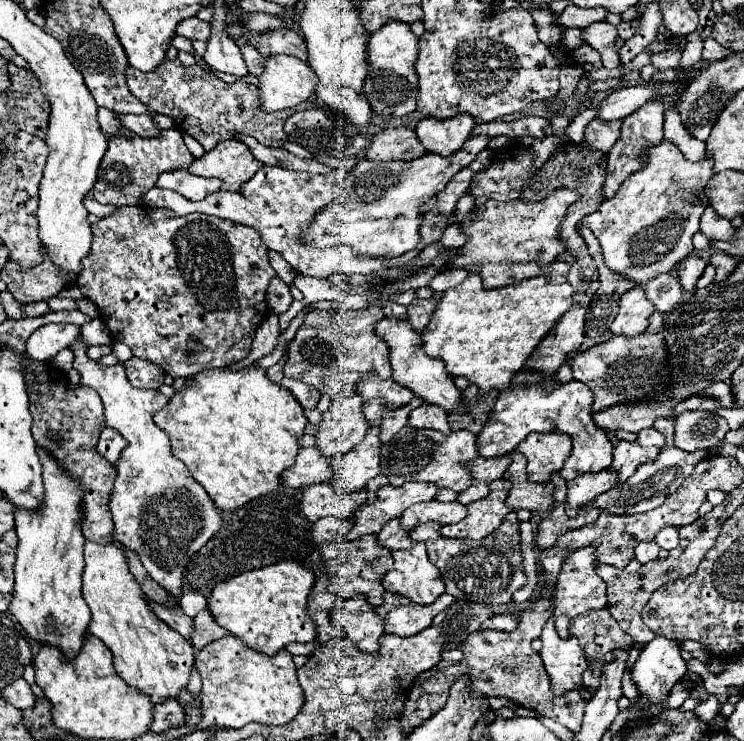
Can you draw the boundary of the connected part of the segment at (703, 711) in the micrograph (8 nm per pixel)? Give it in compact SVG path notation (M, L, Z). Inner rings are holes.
M709 696L705 702L701 702L693 712L697 712L701 716L703 722L709 722L711 718L715 718L719 714L719 708L721 708L721 702L717 696Z

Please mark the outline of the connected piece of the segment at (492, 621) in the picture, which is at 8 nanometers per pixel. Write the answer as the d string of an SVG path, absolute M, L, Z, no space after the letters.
M495 614L483 624L483 630L499 630L499 632L513 632L517 630L517 620L513 620L509 614Z

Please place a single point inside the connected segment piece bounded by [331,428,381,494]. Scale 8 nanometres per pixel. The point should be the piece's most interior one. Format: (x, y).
(352, 470)

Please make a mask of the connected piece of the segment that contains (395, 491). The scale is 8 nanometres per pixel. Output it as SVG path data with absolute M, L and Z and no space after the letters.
M407 482L399 488L383 486L377 492L377 502L371 506L361 506L355 512L355 526L347 538L355 540L365 534L379 534L383 524L391 518L399 518L411 504L433 500L439 488L427 482Z

